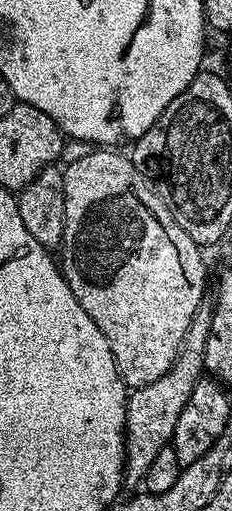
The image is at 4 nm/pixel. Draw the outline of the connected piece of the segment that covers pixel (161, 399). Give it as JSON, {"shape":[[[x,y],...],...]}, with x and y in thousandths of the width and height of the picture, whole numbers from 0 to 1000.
{"shape":[[[871,587],[858,603],[841,603],[841,618],[823,618],[823,642],[806,642],[806,658],[789,658],[780,687],[754,697],[754,712],[616,759],[569,765],[539,791],[539,941],[534,949],[603,953],[634,932],[634,916],[668,902],[668,892],[733,871],[754,845],[754,830],[772,830],[772,814],[789,798],[806,798],[806,783],[823,783],[823,767],[841,767],[841,751],[884,732],[875,687],[892,673],[892,650],[909,642],[918,616],[914,589]]]}

